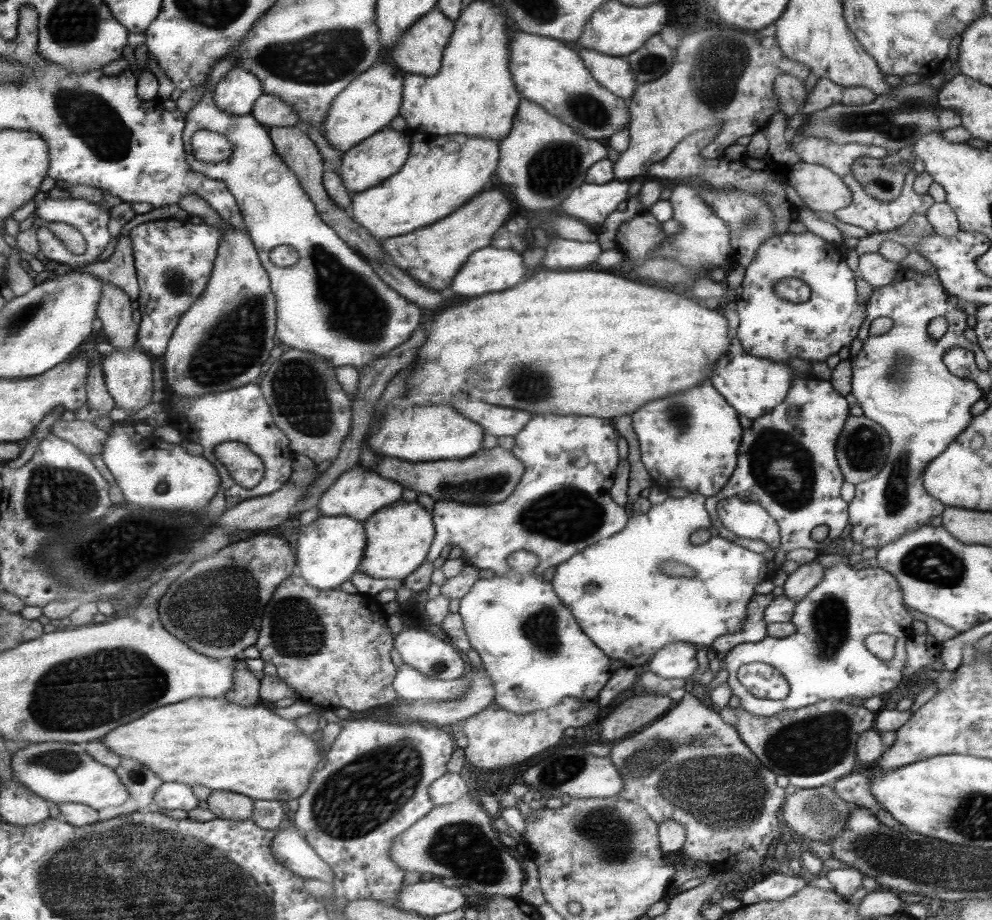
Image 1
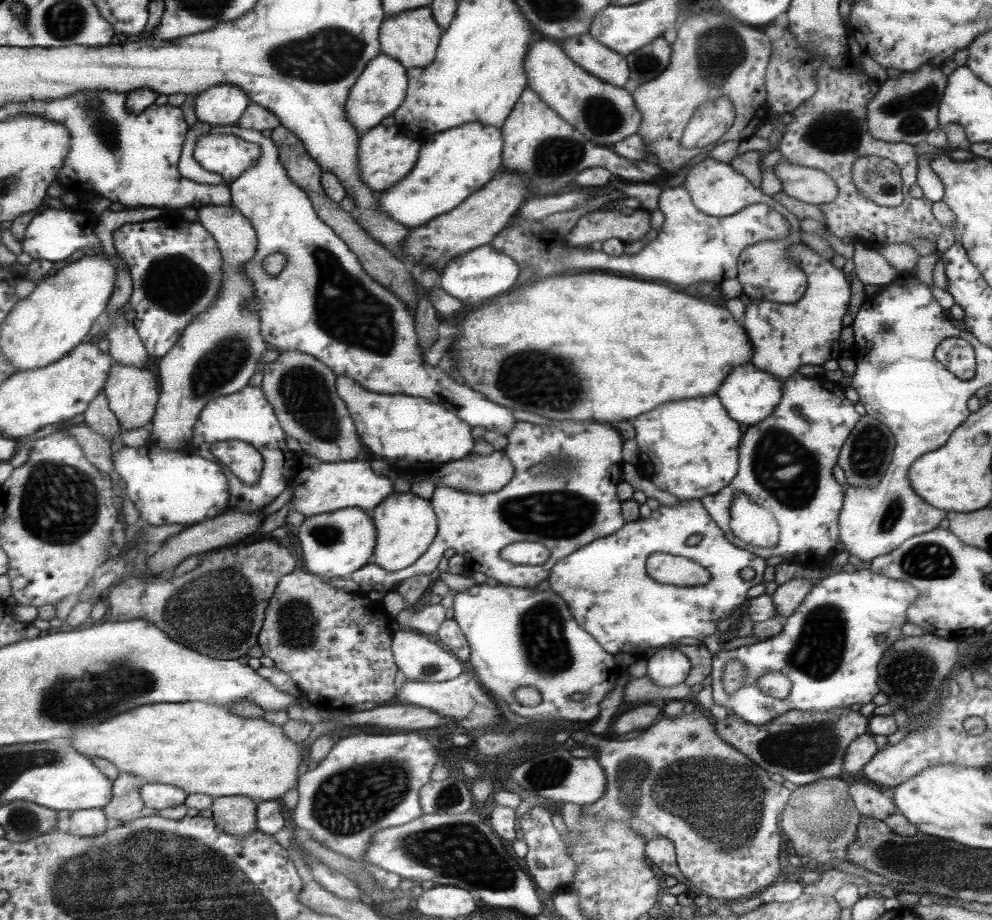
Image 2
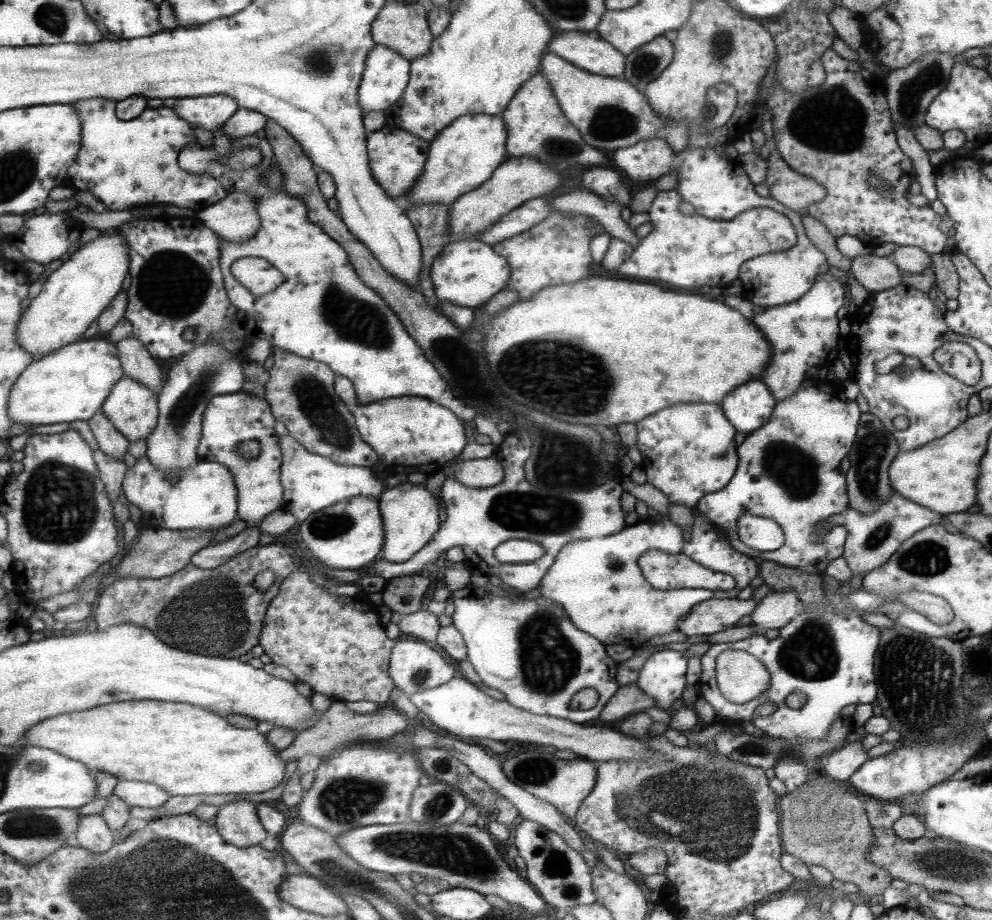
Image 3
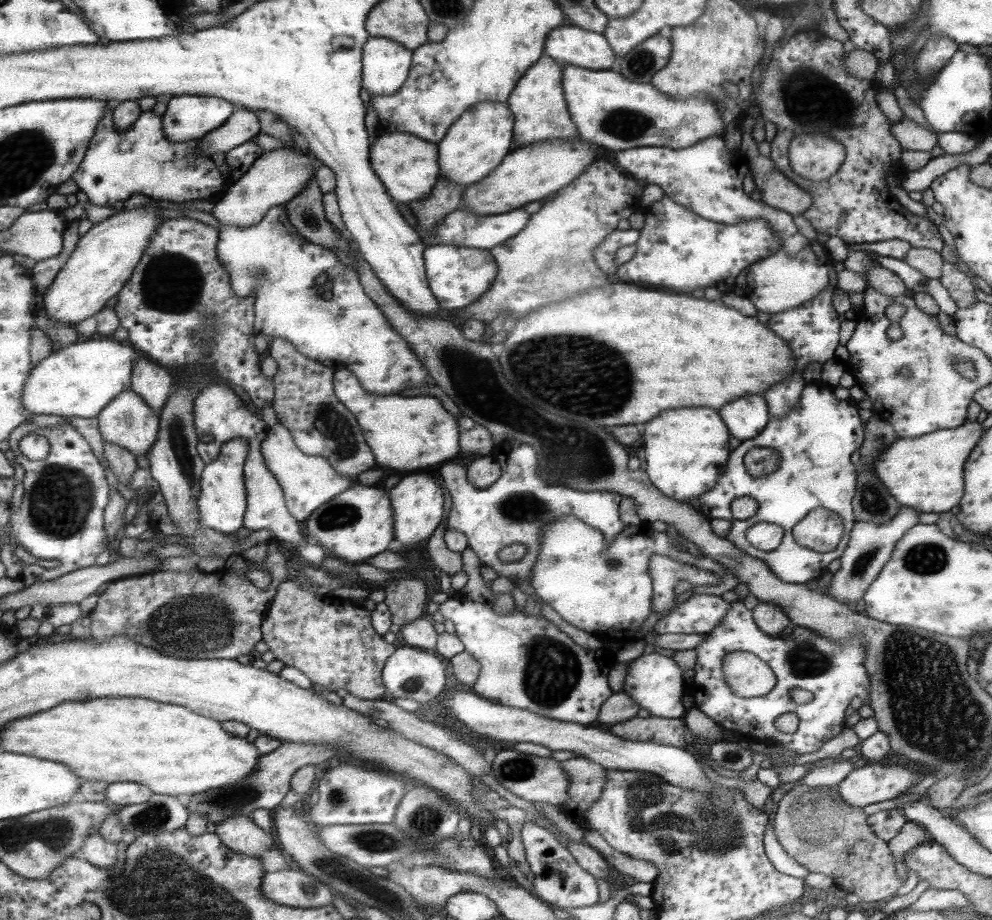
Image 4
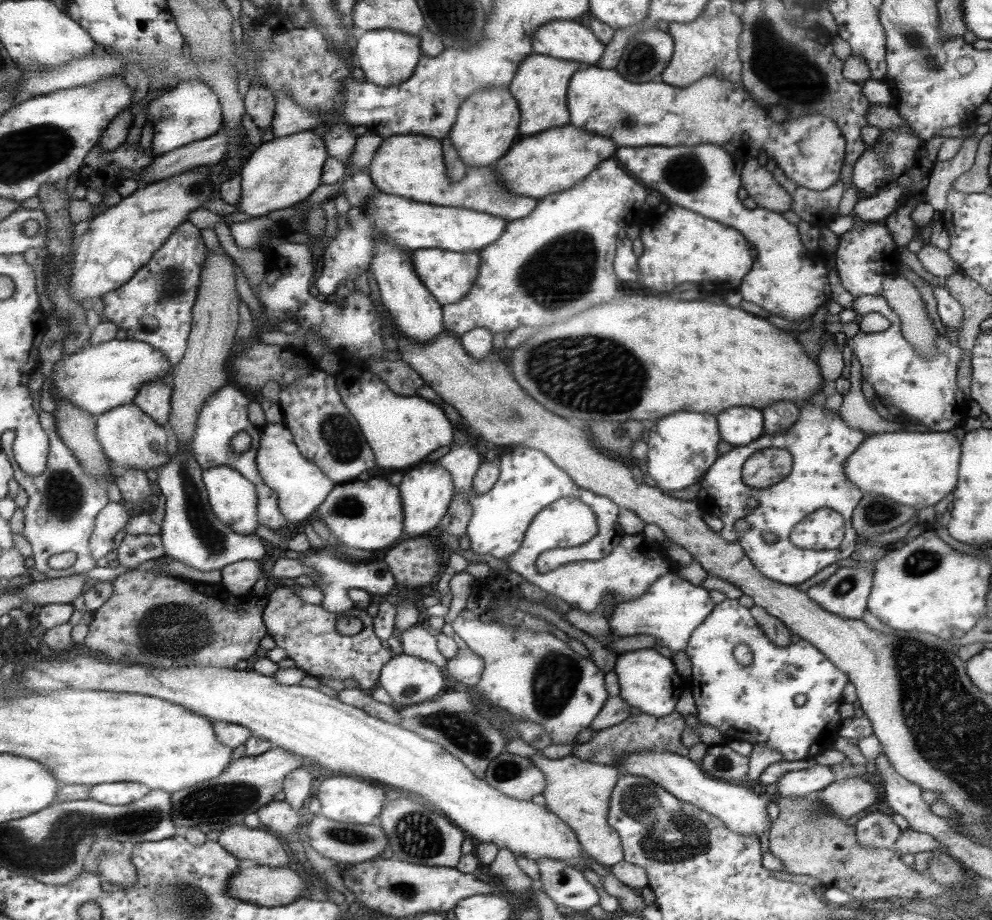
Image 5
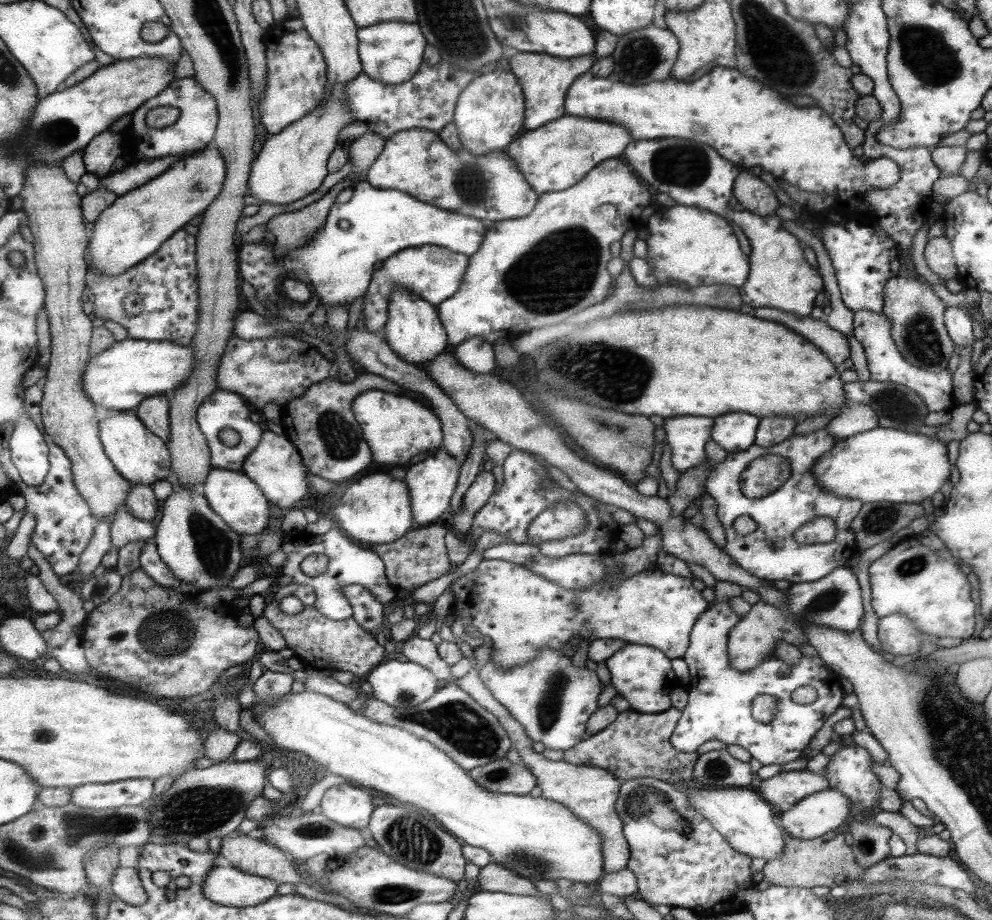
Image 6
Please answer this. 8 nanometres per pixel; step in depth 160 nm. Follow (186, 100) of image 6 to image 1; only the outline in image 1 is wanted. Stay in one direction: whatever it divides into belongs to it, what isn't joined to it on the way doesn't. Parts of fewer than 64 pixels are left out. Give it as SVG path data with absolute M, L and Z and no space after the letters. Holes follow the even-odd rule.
M232 68L225 74L221 81L214 87L214 101L218 107L233 116L252 114L257 99L263 94L262 81L254 72L246 68Z

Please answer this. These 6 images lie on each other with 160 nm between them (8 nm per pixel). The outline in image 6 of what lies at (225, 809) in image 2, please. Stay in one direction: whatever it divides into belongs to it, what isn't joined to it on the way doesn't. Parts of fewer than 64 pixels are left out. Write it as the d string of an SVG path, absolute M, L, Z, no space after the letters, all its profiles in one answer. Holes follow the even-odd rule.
M228 835L221 854L243 872L270 878L279 884L303 882L290 855L258 835Z

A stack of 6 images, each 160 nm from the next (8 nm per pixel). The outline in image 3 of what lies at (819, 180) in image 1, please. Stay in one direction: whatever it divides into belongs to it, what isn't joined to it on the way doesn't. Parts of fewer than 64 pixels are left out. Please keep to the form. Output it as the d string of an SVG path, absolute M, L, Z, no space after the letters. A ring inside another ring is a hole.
M775 148L769 152L766 162L767 176L763 183L769 190L768 196L787 209L801 213L803 208L826 198L826 189L821 184L787 166Z

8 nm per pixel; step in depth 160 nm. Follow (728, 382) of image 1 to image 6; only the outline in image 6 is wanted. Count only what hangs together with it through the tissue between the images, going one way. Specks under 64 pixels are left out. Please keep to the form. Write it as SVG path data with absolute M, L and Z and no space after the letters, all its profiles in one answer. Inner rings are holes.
M743 412L717 416L715 428L710 432L711 440L727 453L747 450L754 444L757 422L759 420L755 416L743 414Z

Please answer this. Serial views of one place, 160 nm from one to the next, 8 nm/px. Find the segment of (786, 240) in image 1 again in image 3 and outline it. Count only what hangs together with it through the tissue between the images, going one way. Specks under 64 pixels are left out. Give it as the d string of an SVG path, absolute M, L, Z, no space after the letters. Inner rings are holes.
M827 273L819 275L814 286L802 296L783 306L765 308L755 316L755 326L767 340L771 338L771 348L775 348L771 364L763 374L763 384L771 388L777 402L789 398L803 383L805 372L815 365L828 365L837 358L837 342L842 338L837 330L835 312L843 304L843 286Z

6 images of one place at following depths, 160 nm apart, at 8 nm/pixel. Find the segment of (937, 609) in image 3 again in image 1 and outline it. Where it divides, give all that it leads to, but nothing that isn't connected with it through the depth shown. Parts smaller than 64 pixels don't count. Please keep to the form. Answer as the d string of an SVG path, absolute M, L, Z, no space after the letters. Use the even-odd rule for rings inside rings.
M835 549L841 554L841 562L824 569L822 579L795 604L794 616L790 624L795 627L791 636L783 638L767 637L759 643L742 643L736 645L729 652L725 652L725 670L728 672L725 686L729 687L731 695L739 700L739 706L746 709L753 716L773 716L782 710L797 710L803 706L819 703L823 700L837 700L852 696L865 699L883 696L901 686L902 670L906 664L907 628L909 628L909 614L905 612L901 602L901 587L894 576L889 574L855 574L853 568L843 564L846 554L842 549ZM872 633L886 633L893 636L897 643L894 645L894 656L891 660L879 660L866 649L865 639ZM750 663L762 663L777 669L787 685L790 686L788 696L783 700L758 699L746 692L738 682L738 669Z

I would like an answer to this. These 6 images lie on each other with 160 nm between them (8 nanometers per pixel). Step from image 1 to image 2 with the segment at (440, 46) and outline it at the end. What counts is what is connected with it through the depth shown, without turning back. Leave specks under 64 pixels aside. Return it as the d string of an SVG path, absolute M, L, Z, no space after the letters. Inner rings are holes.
M428 6L384 16L378 36L381 54L394 57L408 71L426 67L434 60L442 32Z

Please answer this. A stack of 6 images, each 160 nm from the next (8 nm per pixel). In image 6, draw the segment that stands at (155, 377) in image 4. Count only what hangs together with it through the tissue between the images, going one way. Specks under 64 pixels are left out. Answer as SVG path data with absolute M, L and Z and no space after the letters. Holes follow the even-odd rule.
M171 395L152 396L144 400L135 412L139 419L157 436L167 443L172 437L171 428Z

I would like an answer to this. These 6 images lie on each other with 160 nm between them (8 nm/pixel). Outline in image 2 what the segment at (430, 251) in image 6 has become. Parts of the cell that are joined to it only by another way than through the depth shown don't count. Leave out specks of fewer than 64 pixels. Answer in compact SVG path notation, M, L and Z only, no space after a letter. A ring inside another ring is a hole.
M490 244L483 245L447 262L439 273L438 283L449 296L461 300L463 304L477 304L485 298L491 298L509 290L515 284L515 278L522 276L517 272L517 265L518 263L512 257L509 258L505 253L491 248Z

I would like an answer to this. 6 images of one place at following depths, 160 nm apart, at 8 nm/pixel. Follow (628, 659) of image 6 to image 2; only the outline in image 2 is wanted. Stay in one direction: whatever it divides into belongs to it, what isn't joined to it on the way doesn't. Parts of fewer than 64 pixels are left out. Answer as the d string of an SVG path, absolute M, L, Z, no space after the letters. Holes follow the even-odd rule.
M661 648L646 661L646 677L657 687L681 684L689 672L687 657L671 648Z

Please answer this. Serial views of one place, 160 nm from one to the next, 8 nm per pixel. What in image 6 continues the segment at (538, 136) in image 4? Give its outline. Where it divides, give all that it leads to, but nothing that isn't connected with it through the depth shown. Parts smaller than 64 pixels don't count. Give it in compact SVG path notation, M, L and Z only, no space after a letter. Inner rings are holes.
M518 52L508 58L506 69L514 73L519 84L522 87L523 96L526 99L526 118L523 119L525 131L539 128L549 120L555 120L563 116L563 98L567 92L567 86L578 78L579 75L585 74L593 66L591 56L583 58L560 59L544 54Z

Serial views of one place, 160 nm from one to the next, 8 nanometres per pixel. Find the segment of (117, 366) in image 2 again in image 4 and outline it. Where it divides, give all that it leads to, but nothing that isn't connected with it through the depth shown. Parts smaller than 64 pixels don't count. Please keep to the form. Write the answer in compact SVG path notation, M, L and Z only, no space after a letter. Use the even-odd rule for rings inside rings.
M134 390L123 392L113 402L109 403L109 406L100 412L98 422L103 441L122 446L135 456L150 454L150 450L158 441L161 428L160 415Z

